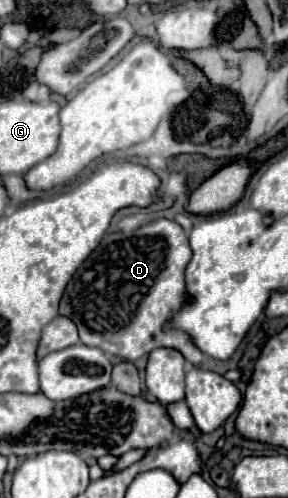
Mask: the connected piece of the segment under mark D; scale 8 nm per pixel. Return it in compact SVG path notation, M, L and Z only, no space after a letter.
M157 219L133 233L109 233L69 281L59 305L59 315L77 323L79 337L85 345L99 347L119 359L135 361L155 347L173 347L181 351L189 363L199 365L205 355L197 345L193 345L181 329L165 329L165 321L169 321L169 317L173 317L173 313L185 303L185 265L189 265L189 257L193 257L189 237L179 223L169 219Z

